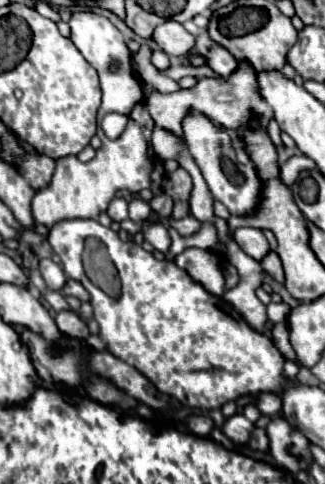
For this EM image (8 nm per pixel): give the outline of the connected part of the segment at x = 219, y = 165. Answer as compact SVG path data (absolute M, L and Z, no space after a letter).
M195 110L187 112L181 126L183 126L183 138L187 142L187 148L193 156L193 160L197 162L213 198L223 202L229 208L229 212L235 216L243 216L243 214L253 212L259 204L259 192L261 192L263 184L257 180L257 171L253 163L244 165L237 162L229 132L219 130L207 116L203 116Z

